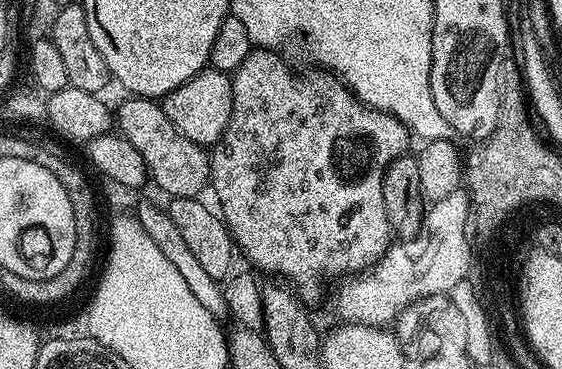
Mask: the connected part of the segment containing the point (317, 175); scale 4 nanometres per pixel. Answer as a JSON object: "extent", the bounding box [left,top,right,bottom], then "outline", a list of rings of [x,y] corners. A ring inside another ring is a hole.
{"extent":[209,48,411,294],"outline":[[[260,48],[250,49],[247,60],[243,60],[243,64],[239,64],[239,68],[232,71],[231,77],[233,80],[233,111],[231,112],[231,120],[227,124],[227,128],[223,132],[223,136],[218,140],[216,146],[212,147],[211,157],[209,160],[209,177],[211,179],[211,194],[217,197],[216,205],[219,207],[219,213],[224,221],[225,227],[229,230],[230,236],[233,237],[236,249],[245,253],[245,258],[253,266],[258,266],[265,274],[290,274],[291,277],[297,281],[297,286],[305,294],[313,294],[321,286],[321,274],[343,274],[341,276],[353,276],[358,272],[364,272],[369,267],[374,266],[376,262],[381,259],[389,250],[391,245],[391,231],[389,228],[389,221],[387,220],[387,208],[383,204],[383,180],[385,179],[385,170],[389,164],[400,158],[402,154],[410,149],[411,135],[407,127],[399,121],[395,116],[391,116],[382,110],[376,110],[374,106],[368,106],[365,102],[360,102],[350,92],[348,86],[332,72],[313,72],[317,74],[293,74],[294,67],[282,55],[275,50],[262,50]]]}

